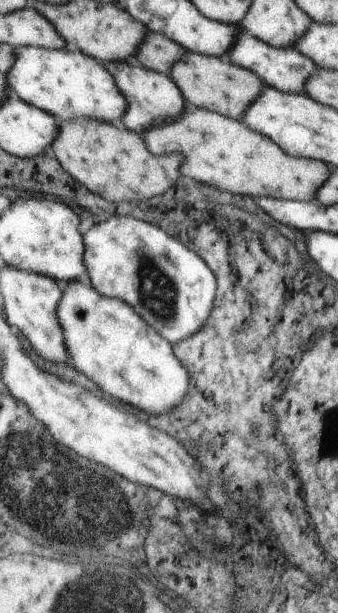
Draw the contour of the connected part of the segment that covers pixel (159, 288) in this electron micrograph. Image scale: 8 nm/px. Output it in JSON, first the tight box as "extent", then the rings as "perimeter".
{"extent":[85,215,218,345],"perimeter":[[[116,215],[116,217],[108,217],[106,223],[99,223],[92,227],[92,229],[85,235],[85,241],[87,245],[86,265],[88,265],[89,281],[92,282],[94,287],[98,288],[98,291],[102,292],[102,295],[106,297],[118,297],[118,299],[124,299],[126,303],[130,303],[136,311],[140,309],[140,315],[162,335],[173,343],[174,345],[180,345],[184,341],[188,341],[190,337],[194,337],[204,325],[206,321],[210,319],[212,311],[214,311],[214,301],[216,301],[216,293],[218,293],[218,277],[216,273],[212,271],[212,267],[200,257],[199,250],[195,249],[193,245],[189,245],[181,240],[181,237],[174,237],[170,232],[167,232],[163,227],[158,224],[138,219],[134,216]]]}

